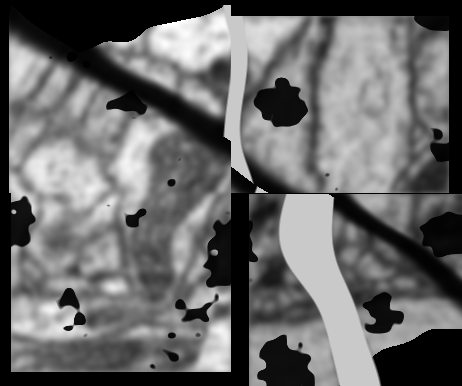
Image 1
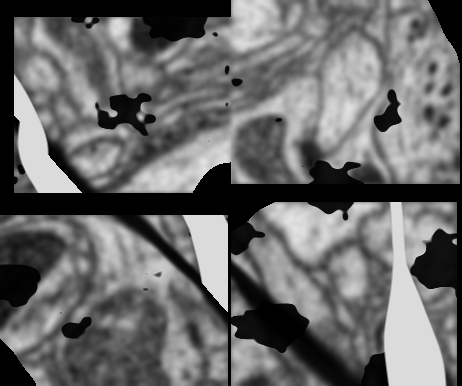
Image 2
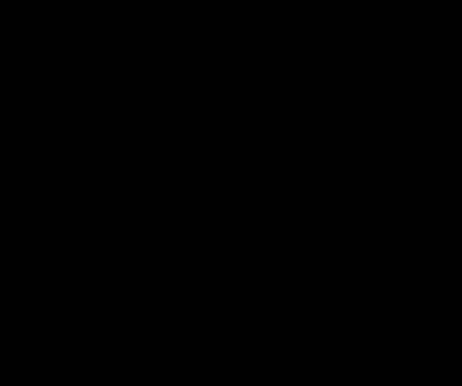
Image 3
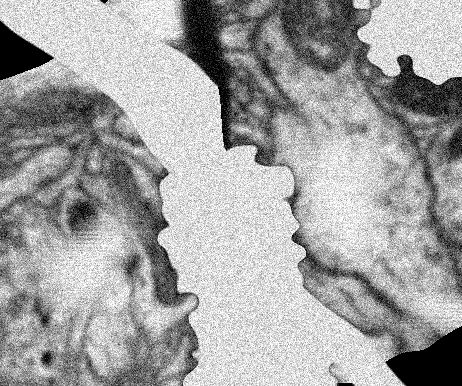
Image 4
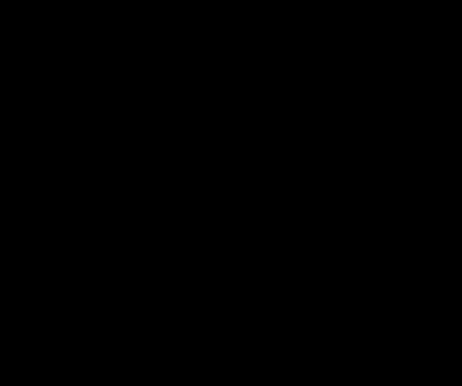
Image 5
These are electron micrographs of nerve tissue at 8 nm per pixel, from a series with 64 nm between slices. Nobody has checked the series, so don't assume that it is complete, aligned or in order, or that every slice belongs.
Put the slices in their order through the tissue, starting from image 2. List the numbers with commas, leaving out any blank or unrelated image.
2, 4, 1

